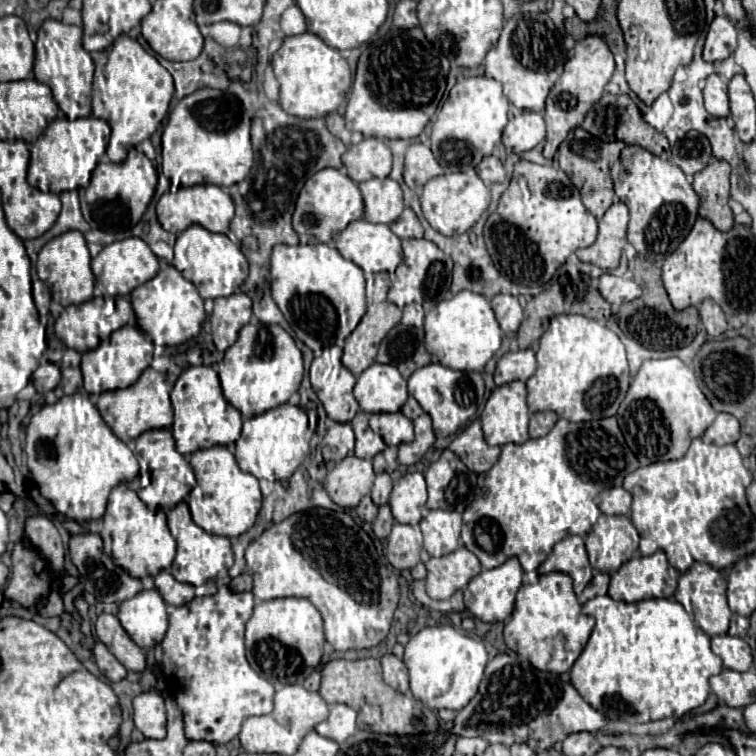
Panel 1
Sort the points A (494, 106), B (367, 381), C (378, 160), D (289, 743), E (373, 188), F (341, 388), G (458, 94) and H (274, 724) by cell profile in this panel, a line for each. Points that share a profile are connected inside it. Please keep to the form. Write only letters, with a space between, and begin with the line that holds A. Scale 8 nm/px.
A G
B
C
D H
E
F

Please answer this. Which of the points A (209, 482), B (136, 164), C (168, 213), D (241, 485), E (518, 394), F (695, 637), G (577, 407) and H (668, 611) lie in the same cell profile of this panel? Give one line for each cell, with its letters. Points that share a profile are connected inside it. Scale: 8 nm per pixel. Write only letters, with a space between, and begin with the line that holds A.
A D
B
C
E
F H
G

